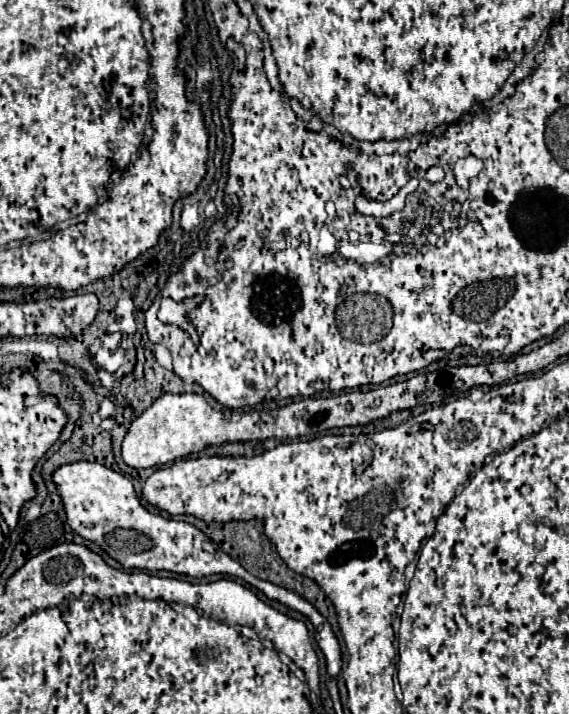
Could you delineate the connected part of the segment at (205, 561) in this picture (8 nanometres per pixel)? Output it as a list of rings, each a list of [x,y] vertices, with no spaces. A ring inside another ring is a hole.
[[[78,460],[78,462],[56,468],[52,472],[52,482],[58,488],[60,500],[66,510],[66,522],[70,524],[70,528],[84,540],[98,544],[110,558],[120,562],[124,568],[168,570],[168,572],[184,574],[190,578],[202,578],[210,574],[230,574],[230,576],[242,578],[244,582],[264,592],[270,600],[278,600],[290,610],[304,614],[318,630],[316,640],[322,652],[340,652],[340,644],[328,620],[308,600],[304,600],[296,592],[290,592],[282,586],[276,586],[272,582],[266,582],[248,574],[236,560],[232,560],[222,550],[218,550],[218,554],[206,552],[204,542],[208,540],[208,536],[204,532],[200,532],[196,526],[186,524],[182,520],[170,520],[170,518],[162,518],[158,514],[148,512],[136,498],[134,486],[126,476],[98,462]]]

